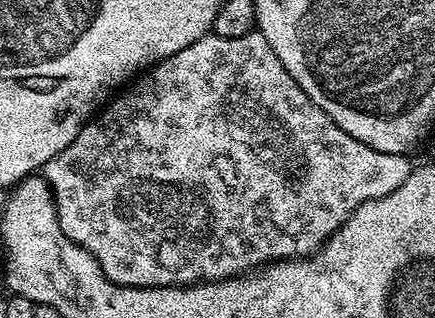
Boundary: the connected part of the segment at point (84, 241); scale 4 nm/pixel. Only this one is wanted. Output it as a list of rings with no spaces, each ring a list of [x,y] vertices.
[[[256,29],[249,32],[245,37],[233,37],[232,39],[217,37],[213,33],[202,35],[197,41],[193,41],[193,45],[185,45],[185,49],[181,49],[181,53],[173,53],[173,57],[156,63],[154,67],[142,72],[130,86],[120,90],[94,118],[86,123],[81,129],[81,133],[77,133],[75,140],[64,151],[57,157],[53,157],[41,168],[41,174],[46,179],[47,184],[50,185],[51,194],[55,196],[57,217],[65,237],[69,237],[77,245],[86,249],[99,262],[105,277],[109,277],[109,281],[113,281],[122,287],[189,287],[192,283],[215,283],[219,279],[234,279],[237,275],[254,272],[258,268],[266,267],[269,263],[277,263],[280,259],[302,259],[315,254],[355,214],[358,207],[374,199],[385,197],[389,193],[393,193],[393,189],[401,186],[413,170],[411,161],[406,155],[381,153],[377,149],[369,149],[369,145],[357,141],[357,137],[349,137],[349,133],[345,133],[345,129],[341,129],[341,125],[337,125],[333,121],[333,117],[329,117],[325,113],[325,109],[316,105],[305,93],[305,89],[301,89],[301,85],[297,85],[297,81],[293,81],[293,77],[289,77],[289,69],[285,69],[285,65],[281,65],[281,57],[277,57],[277,53],[273,53],[269,41],[265,41],[265,37]]]

